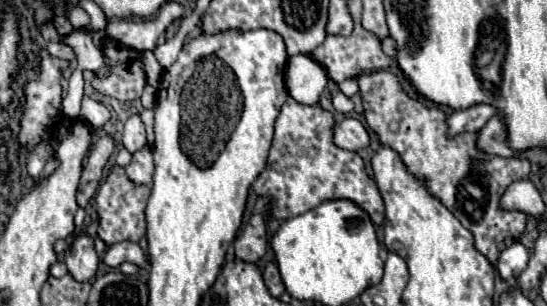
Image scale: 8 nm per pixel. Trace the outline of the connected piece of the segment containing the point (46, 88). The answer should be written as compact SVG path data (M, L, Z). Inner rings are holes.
M47 51L41 53L41 75L39 81L29 81L25 87L25 99L27 105L23 107L23 117L21 117L21 131L19 131L19 141L21 145L25 145L29 151L43 139L45 129L49 125L57 123L57 115L61 115L61 71L67 67L69 63L57 57L51 57Z

